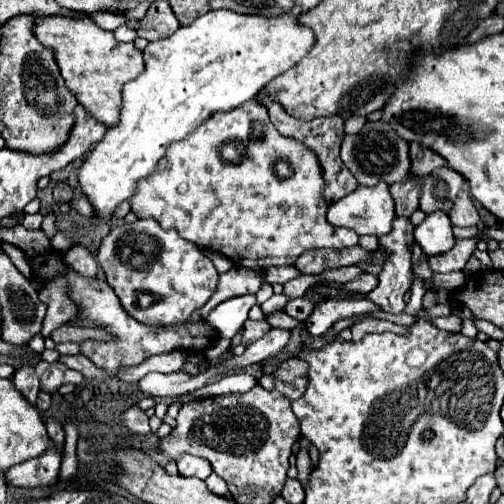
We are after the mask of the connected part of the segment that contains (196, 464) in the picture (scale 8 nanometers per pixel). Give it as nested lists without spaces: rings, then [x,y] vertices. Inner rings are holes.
[[[182,455],[178,459],[178,473],[184,475],[184,477],[200,477],[200,479],[206,479],[210,473],[212,473],[212,465],[210,461],[202,459],[202,457],[196,457],[196,455]]]

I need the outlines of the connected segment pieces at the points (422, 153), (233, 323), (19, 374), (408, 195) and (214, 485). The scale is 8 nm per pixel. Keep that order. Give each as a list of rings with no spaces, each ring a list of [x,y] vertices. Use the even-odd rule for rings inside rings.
[[[410,143],[411,174],[415,177],[423,177],[431,173],[436,167],[446,165],[446,159],[434,153],[432,149],[420,145],[420,143]]]
[[[242,295],[242,297],[232,297],[230,301],[222,301],[220,305],[216,305],[210,315],[206,317],[206,321],[218,329],[220,337],[232,339],[244,325],[244,321],[248,319],[248,311],[250,307],[256,303],[254,295]]]
[[[24,365],[24,367],[16,369],[16,373],[14,373],[14,377],[12,377],[14,387],[22,393],[22,397],[24,397],[30,405],[36,405],[36,395],[38,395],[38,391],[40,391],[38,381],[40,381],[40,379],[38,379],[38,375],[36,375],[36,371],[34,371],[32,365]]]
[[[414,181],[406,183],[394,183],[390,187],[390,193],[396,203],[396,215],[398,217],[410,217],[418,209],[418,197],[420,197],[420,187]]]
[[[212,473],[212,475],[206,479],[206,485],[208,485],[208,489],[210,489],[212,493],[216,493],[216,495],[226,495],[226,491],[228,491],[226,481],[224,481],[222,477],[218,477],[216,473]]]

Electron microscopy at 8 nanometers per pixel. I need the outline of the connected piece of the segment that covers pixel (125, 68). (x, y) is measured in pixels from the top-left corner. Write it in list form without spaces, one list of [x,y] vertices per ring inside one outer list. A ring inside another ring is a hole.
[[[58,15],[36,17],[40,23],[36,37],[54,49],[66,87],[96,121],[106,127],[114,127],[120,121],[124,83],[138,77],[138,71],[144,69],[142,51],[136,49],[134,43],[116,41],[112,31],[96,27],[92,19],[68,19]]]

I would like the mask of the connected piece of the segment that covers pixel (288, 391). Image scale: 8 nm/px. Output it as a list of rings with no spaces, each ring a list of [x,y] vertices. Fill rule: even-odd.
[[[288,357],[278,363],[278,369],[272,373],[276,391],[288,399],[298,399],[306,389],[306,361],[300,357]]]

